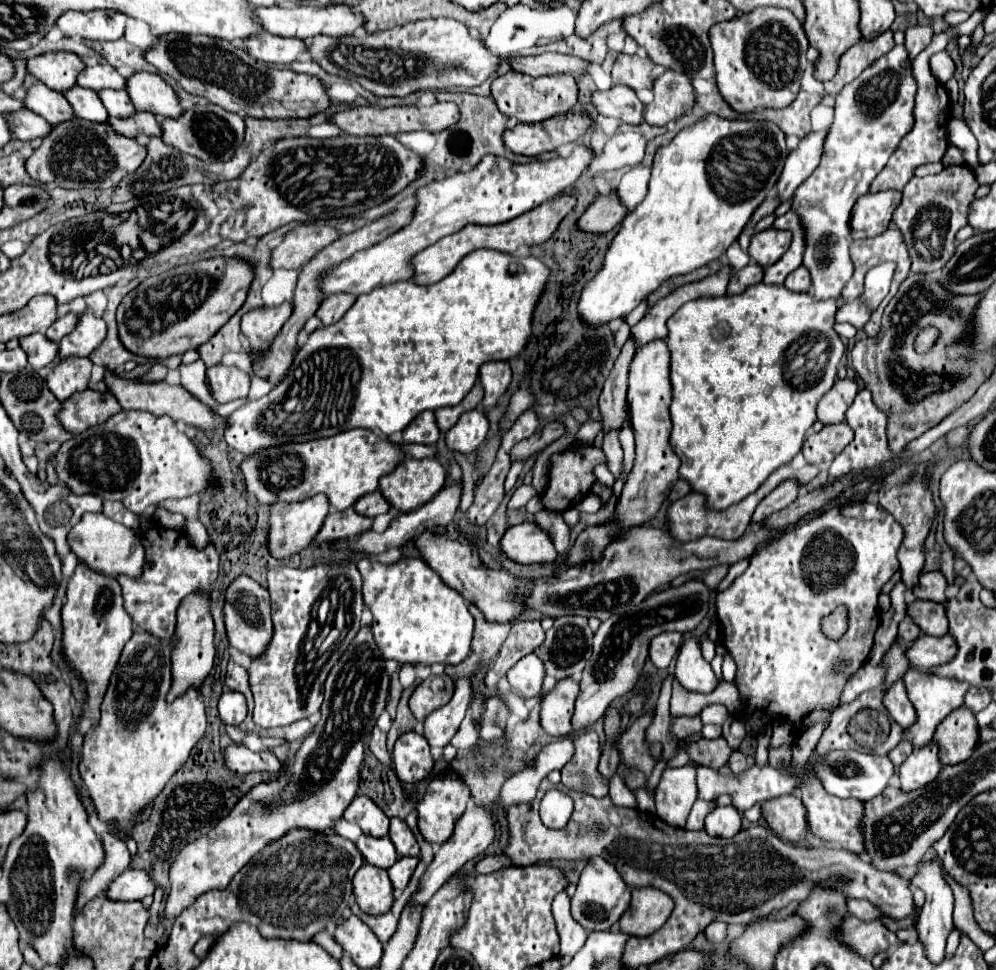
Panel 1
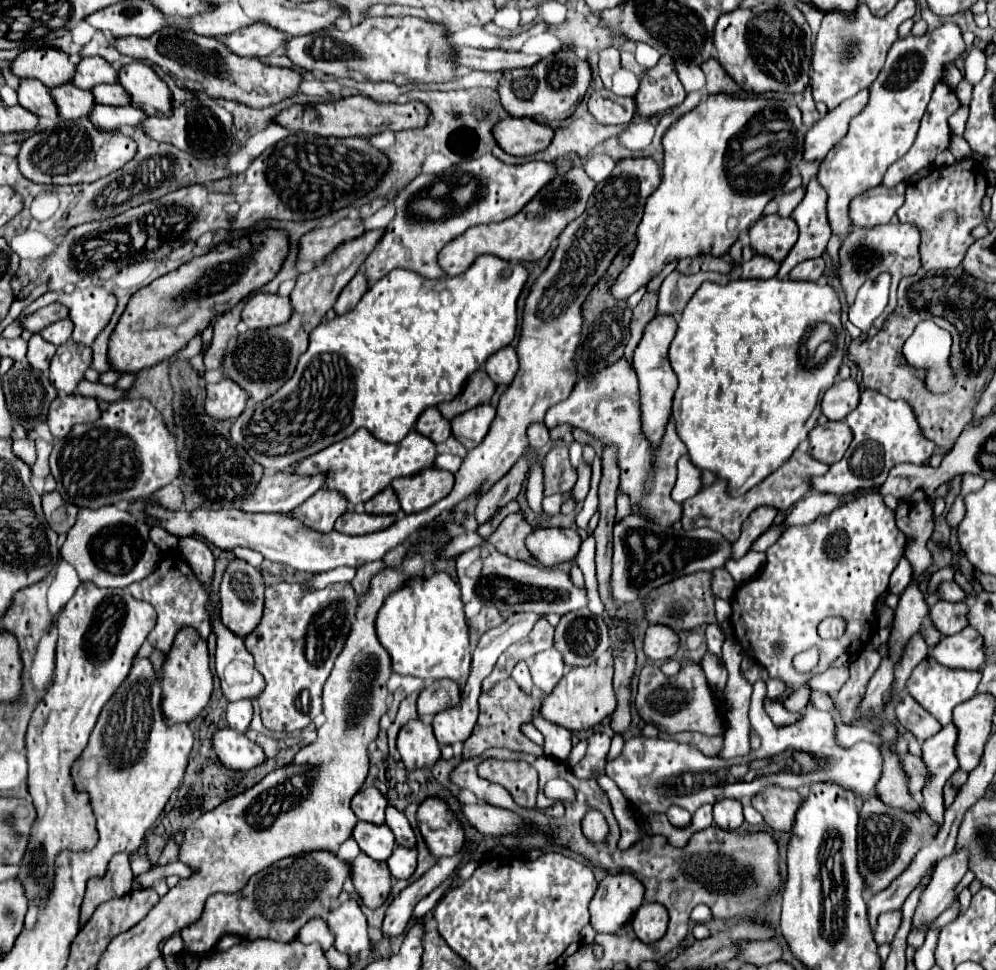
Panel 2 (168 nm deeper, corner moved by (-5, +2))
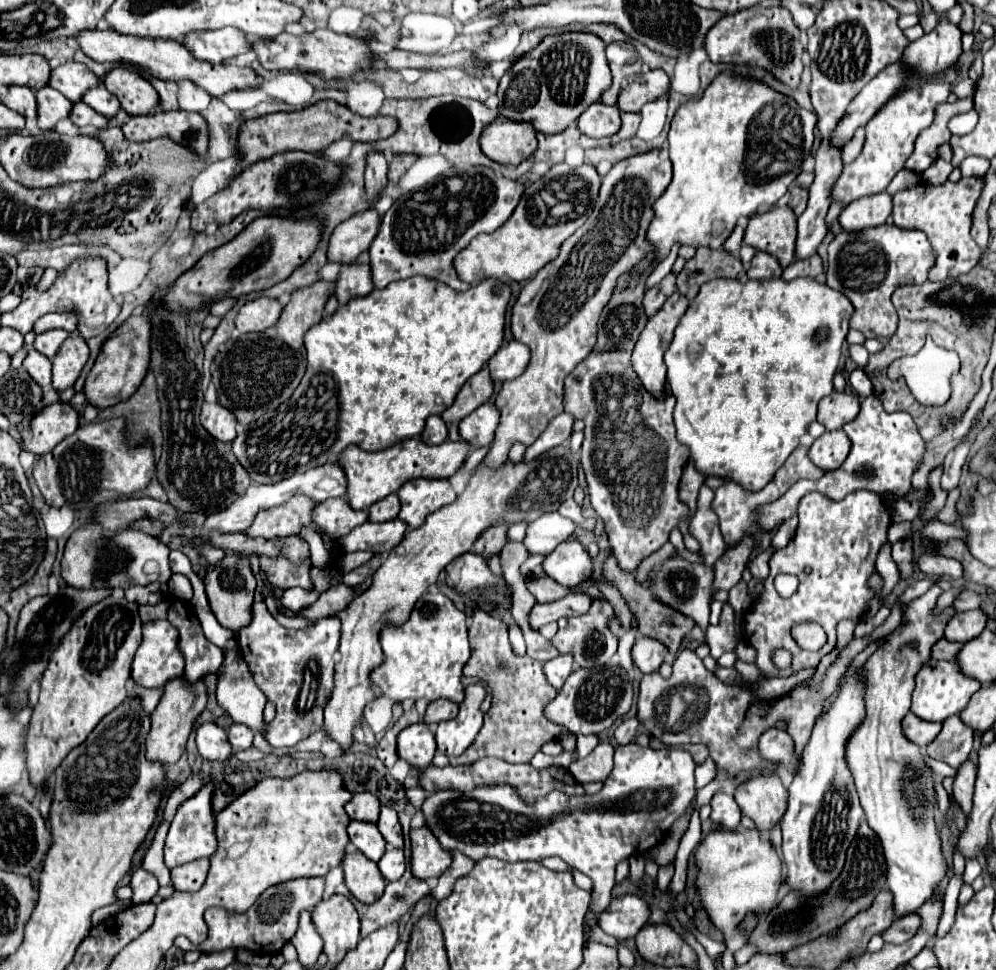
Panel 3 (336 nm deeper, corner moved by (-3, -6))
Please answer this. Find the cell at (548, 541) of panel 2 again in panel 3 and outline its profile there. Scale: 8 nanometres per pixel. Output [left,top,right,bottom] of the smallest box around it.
[542,540,592,586]

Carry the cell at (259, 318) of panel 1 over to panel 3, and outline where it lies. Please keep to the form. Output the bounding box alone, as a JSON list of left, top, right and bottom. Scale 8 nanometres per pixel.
[236,296,282,332]

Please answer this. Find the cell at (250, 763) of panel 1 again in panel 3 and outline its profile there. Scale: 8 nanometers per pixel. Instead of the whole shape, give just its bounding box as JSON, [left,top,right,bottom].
[196,722,234,762]

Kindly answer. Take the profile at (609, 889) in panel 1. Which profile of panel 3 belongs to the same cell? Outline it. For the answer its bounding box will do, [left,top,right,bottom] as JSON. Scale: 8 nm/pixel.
[598,894,650,940]

